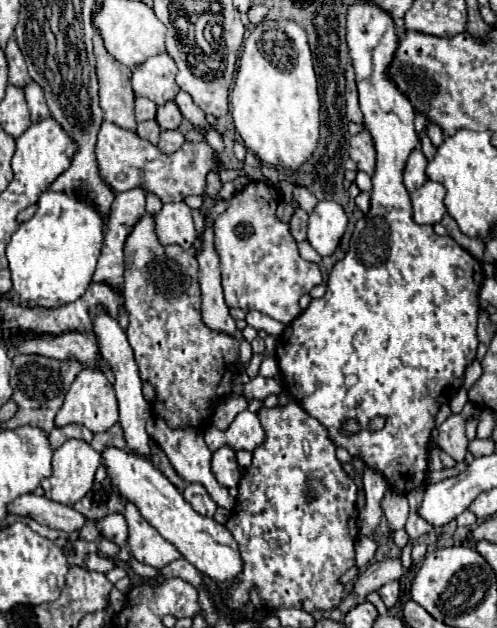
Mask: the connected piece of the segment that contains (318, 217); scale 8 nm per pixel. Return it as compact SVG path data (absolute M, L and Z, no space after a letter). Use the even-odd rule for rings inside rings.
M318 202L308 220L308 242L320 256L330 256L344 236L348 216L338 202Z

